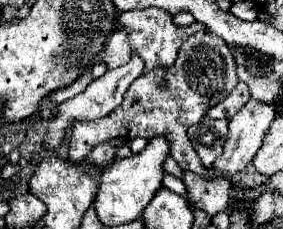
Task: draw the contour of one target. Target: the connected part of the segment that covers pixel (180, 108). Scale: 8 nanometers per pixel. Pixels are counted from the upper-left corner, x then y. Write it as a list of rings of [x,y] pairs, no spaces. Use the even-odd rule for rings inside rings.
[[[210,31],[192,35],[192,39],[188,39],[180,49],[172,71],[152,71],[152,75],[140,75],[124,93],[122,105],[112,111],[108,119],[100,119],[96,123],[74,123],[70,137],[70,159],[78,163],[90,153],[92,147],[116,137],[132,141],[136,137],[152,139],[162,135],[170,143],[170,155],[180,169],[192,171],[202,179],[210,179],[208,169],[204,169],[194,147],[190,145],[186,129],[188,125],[198,123],[210,107],[218,105],[230,95],[238,83],[234,67],[230,47],[224,43],[224,39],[212,35]],[[160,75],[168,79],[168,87],[156,87],[156,83],[160,83]]]

